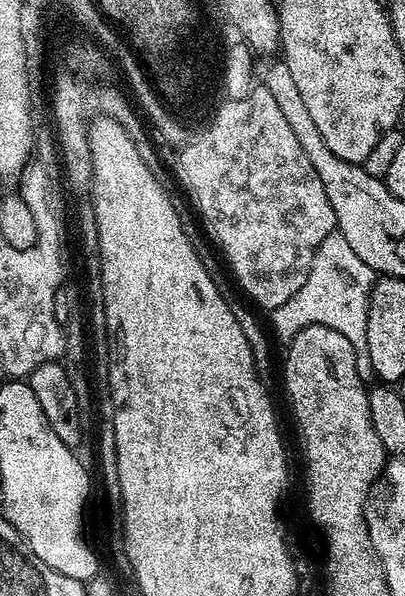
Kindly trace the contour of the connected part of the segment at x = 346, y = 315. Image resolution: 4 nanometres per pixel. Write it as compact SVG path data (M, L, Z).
M334 232L322 240L317 248L312 266L306 276L306 284L286 300L276 310L271 311L272 326L283 340L291 340L302 328L322 324L342 332L346 340L354 347L354 356L358 364L360 377L368 380L373 377L370 364L370 348L366 344L366 320L368 319L368 297L372 294L374 272L346 244L346 236Z

